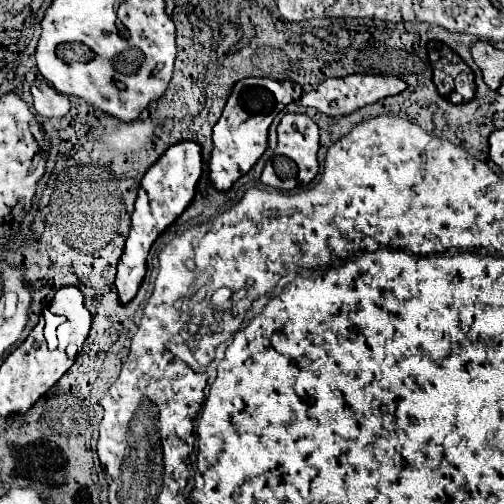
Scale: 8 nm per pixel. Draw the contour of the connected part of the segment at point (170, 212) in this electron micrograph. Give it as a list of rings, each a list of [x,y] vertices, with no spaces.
[[[178,142],[170,146],[156,164],[150,166],[150,170],[144,174],[138,198],[136,198],[136,208],[132,212],[132,226],[130,234],[126,238],[120,262],[116,266],[116,290],[118,290],[118,300],[120,304],[128,304],[138,288],[140,282],[146,274],[146,256],[152,246],[152,242],[188,208],[188,204],[194,198],[196,182],[202,174],[202,156],[200,156],[200,146],[194,142]]]

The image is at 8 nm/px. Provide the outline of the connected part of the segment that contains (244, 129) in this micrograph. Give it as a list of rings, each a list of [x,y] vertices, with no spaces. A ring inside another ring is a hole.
[[[244,78],[234,84],[232,94],[220,120],[214,126],[214,148],[210,154],[210,180],[216,190],[228,190],[242,174],[246,174],[268,148],[268,126],[286,104],[300,98],[300,86],[292,82],[276,82],[270,78]]]

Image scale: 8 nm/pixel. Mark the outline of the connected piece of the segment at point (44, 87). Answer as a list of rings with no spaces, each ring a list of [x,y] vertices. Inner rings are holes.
[[[34,82],[32,84],[32,96],[34,96],[34,108],[40,116],[46,118],[62,118],[70,110],[70,100],[56,92],[46,82]]]

